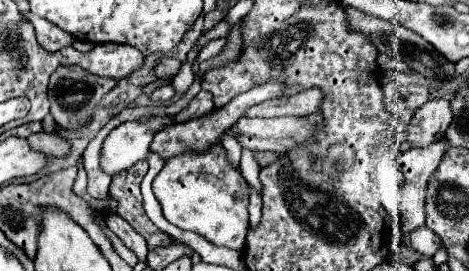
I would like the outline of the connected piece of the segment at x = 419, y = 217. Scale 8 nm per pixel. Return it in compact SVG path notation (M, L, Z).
M439 140L427 148L411 148L401 152L397 166L405 174L405 184L401 188L403 200L401 200L401 228L405 232L411 232L425 224L425 196L427 196L427 182L431 174L437 170L441 156L449 144L445 140Z

